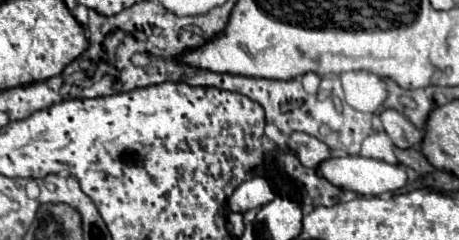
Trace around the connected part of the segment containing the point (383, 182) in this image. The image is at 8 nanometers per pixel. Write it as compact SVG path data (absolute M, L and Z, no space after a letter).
M360 155L330 157L316 167L316 173L318 173L318 177L324 177L326 181L330 181L334 187L338 187L342 191L354 191L364 197L374 197L384 191L398 191L406 185L406 169L404 167L390 165L390 163L378 161L378 159L366 159Z

